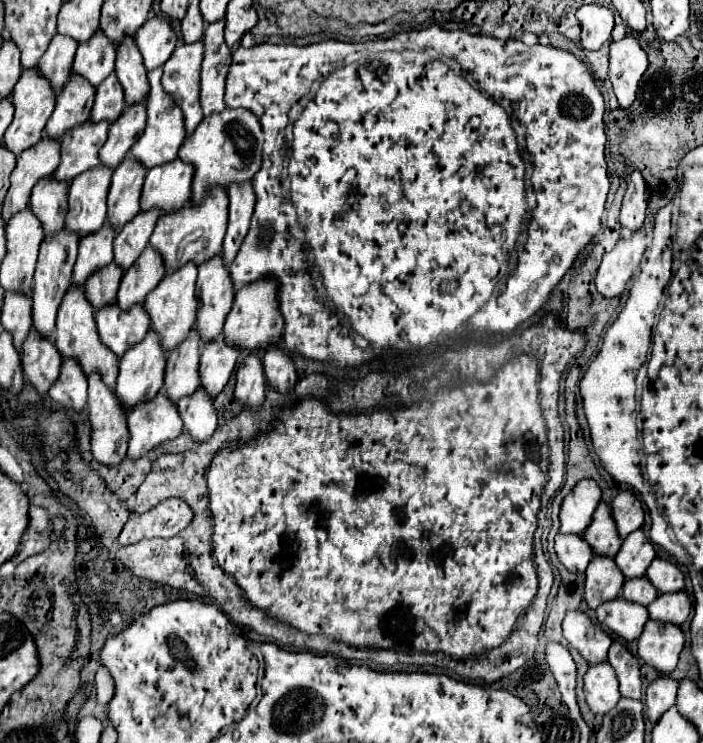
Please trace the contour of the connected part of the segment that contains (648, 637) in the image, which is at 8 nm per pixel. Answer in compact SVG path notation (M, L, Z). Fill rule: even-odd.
M649 621L637 641L639 657L661 675L671 675L683 649L683 633L679 627Z

